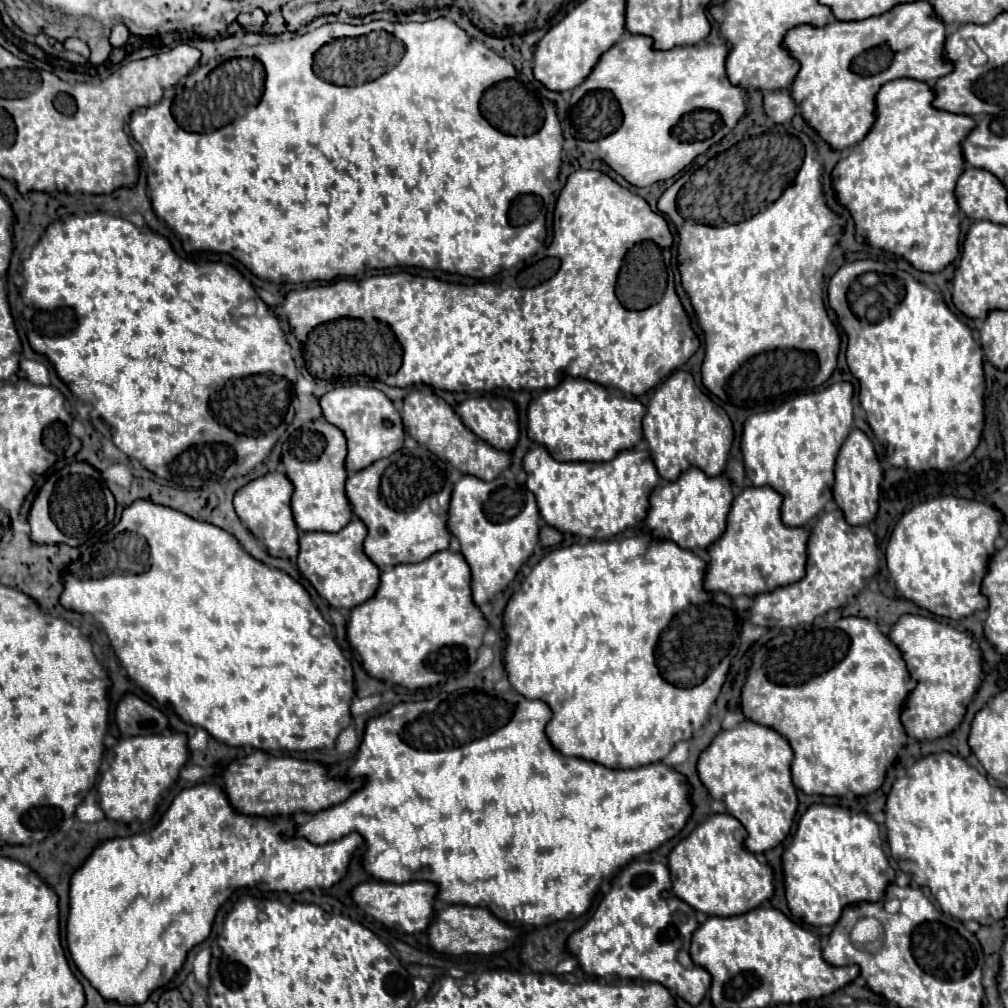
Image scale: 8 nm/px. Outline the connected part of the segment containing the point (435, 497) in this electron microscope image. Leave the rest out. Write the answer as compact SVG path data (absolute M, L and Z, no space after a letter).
M403 447L347 477L345 491L353 515L367 527L363 551L379 569L401 563L419 563L449 547L451 535L445 529L445 521L453 485L447 477L449 465L425 447Z

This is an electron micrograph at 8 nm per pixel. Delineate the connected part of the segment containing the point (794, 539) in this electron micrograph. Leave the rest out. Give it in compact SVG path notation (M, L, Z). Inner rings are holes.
M749 487L737 493L733 499L731 511L727 515L727 529L725 533L707 549L709 561L703 577L705 591L721 591L729 597L755 597L759 593L771 593L775 587L789 585L799 581L805 575L805 559L807 559L807 531L801 527L785 527L779 515L781 495L771 487Z

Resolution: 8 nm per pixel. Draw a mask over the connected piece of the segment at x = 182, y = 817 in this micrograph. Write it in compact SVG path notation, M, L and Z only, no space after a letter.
M219 785L183 789L155 829L97 845L71 875L67 949L73 963L105 1001L117 1001L121 1005L145 1003L155 989L165 987L175 977L187 953L209 937L217 909L239 887L247 885L261 891L287 893L301 893L315 887L327 889L343 879L351 853L363 843L357 833L325 845L313 845L299 837L283 837L293 833L295 829L289 821L271 823L261 817L237 815Z

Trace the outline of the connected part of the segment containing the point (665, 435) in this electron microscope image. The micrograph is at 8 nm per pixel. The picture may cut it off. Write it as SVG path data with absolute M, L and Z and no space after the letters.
M675 371L671 373L653 393L647 413L643 417L643 437L649 443L651 459L657 467L657 473L665 481L675 481L681 473L685 473L691 467L701 469L707 477L719 477L725 469L725 461L733 443L733 427L729 417L721 407L717 407L693 381L691 373L687 371Z

